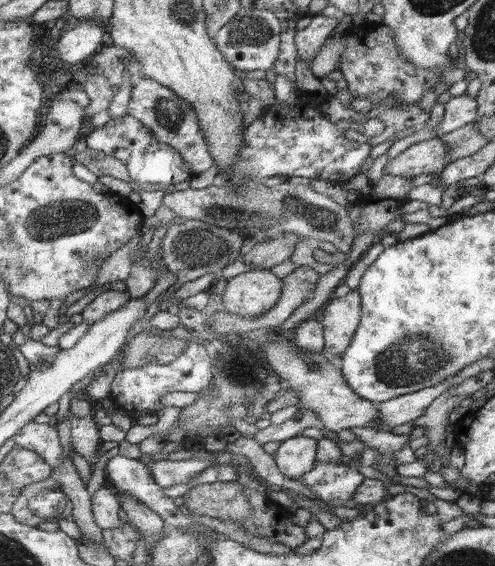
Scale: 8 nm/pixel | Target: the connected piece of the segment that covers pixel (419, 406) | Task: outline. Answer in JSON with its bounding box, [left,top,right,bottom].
[377,377,452,431]

